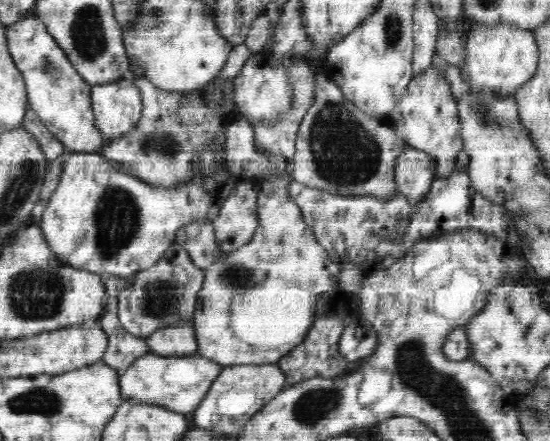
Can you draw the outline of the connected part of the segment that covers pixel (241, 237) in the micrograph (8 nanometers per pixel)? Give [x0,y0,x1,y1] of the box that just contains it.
[212,181,258,254]

